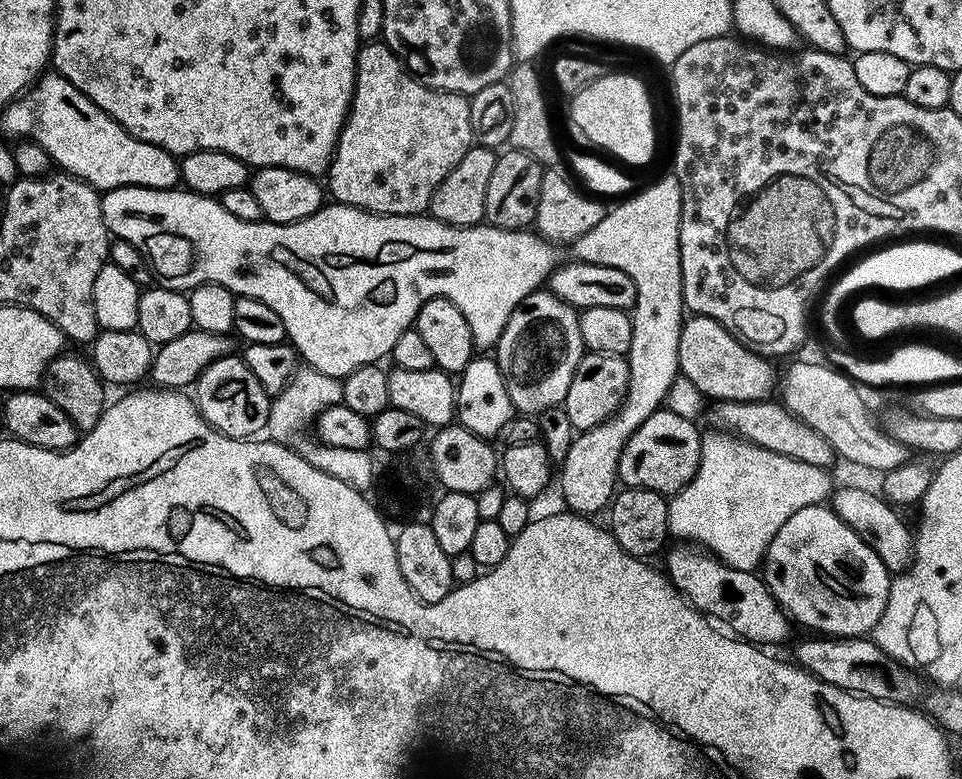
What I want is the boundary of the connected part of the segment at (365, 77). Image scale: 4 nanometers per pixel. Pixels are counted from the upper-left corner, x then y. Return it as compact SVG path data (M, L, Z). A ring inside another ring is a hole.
M383 42L365 43L356 56L356 85L352 95L352 105L348 108L348 121L340 131L340 138L336 143L336 153L332 155L332 162L328 165L326 173L326 188L331 199L337 204L349 204L367 212L376 212L379 216L418 216L427 213L434 190L440 185L442 178L446 178L446 174L450 174L450 170L454 170L454 166L458 166L458 162L462 162L462 154L466 154L468 149L473 147L468 101L469 97L462 96L458 92L437 92L436 89L425 86L423 82L409 73L404 63L389 50L387 44Z

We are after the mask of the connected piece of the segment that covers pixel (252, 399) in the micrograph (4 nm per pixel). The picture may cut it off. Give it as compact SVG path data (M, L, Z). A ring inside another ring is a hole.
M233 354L218 358L198 377L194 385L194 403L211 428L235 440L250 440L265 431L270 418L270 394L254 378L247 359ZM196 391L196 392L195 392Z

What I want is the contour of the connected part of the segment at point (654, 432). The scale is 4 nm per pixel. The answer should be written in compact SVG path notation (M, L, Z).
M661 410L650 414L628 439L622 450L618 480L629 488L645 488L668 498L692 481L700 465L701 429L696 429L684 416Z

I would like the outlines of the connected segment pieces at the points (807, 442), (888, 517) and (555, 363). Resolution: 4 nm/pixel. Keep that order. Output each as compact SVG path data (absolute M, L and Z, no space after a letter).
M775 399L755 400L754 402L734 402L733 400L721 400L713 403L712 420L717 429L731 435L751 440L752 443L762 446L771 452L777 452L783 456L789 456L802 462L810 462L810 466L831 469L833 467L834 453L830 442L818 434L806 422L802 422L792 412L784 407L783 403Z
M837 487L830 497L830 507L882 558L889 573L899 574L911 565L914 551L914 536L904 525L904 520L899 516L897 509L884 499L883 495L871 492L868 488L840 488Z
M548 290L529 294L494 345L494 359L502 370L513 409L517 413L539 414L547 408L563 405L574 370L585 351L577 309Z

